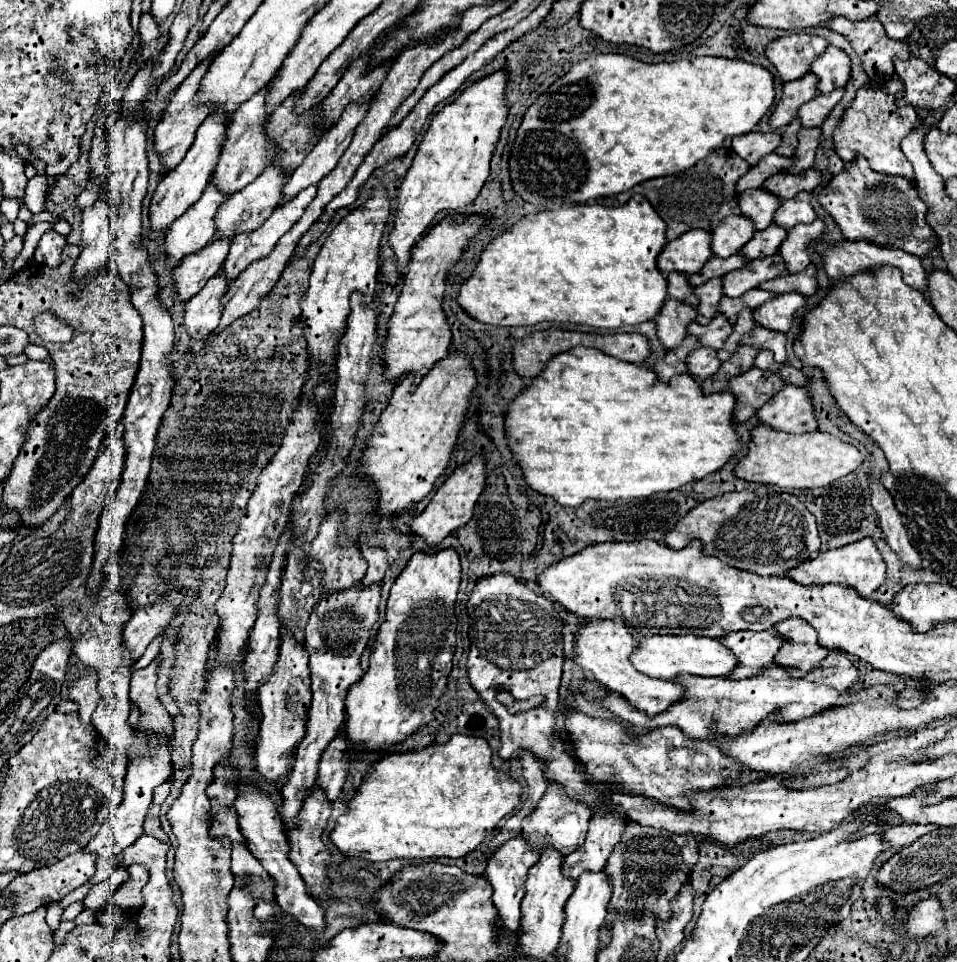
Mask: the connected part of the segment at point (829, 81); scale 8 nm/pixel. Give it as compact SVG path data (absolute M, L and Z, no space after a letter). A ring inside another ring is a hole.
M828 46L826 52L814 60L812 72L820 78L818 88L822 94L844 88L850 80L850 56L836 46Z

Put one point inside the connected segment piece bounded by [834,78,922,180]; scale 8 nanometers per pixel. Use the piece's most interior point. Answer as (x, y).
(873, 127)

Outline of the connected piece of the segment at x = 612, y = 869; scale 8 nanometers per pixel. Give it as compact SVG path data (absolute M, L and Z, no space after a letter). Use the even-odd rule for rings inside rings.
M628 820L622 840L614 846L606 868L612 876L614 894L608 902L606 922L612 920L612 908L624 908L624 912L656 912L656 916L668 916L668 900L676 894L676 888L684 884L694 864L698 862L698 844L692 834L684 836L640 836L638 824Z

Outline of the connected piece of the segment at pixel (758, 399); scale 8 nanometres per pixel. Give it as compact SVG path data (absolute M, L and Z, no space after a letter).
M750 368L748 372L732 378L730 388L738 400L734 420L746 422L754 418L760 406L764 406L766 400L772 398L772 394L780 392L784 384L786 382L778 374L760 368Z

